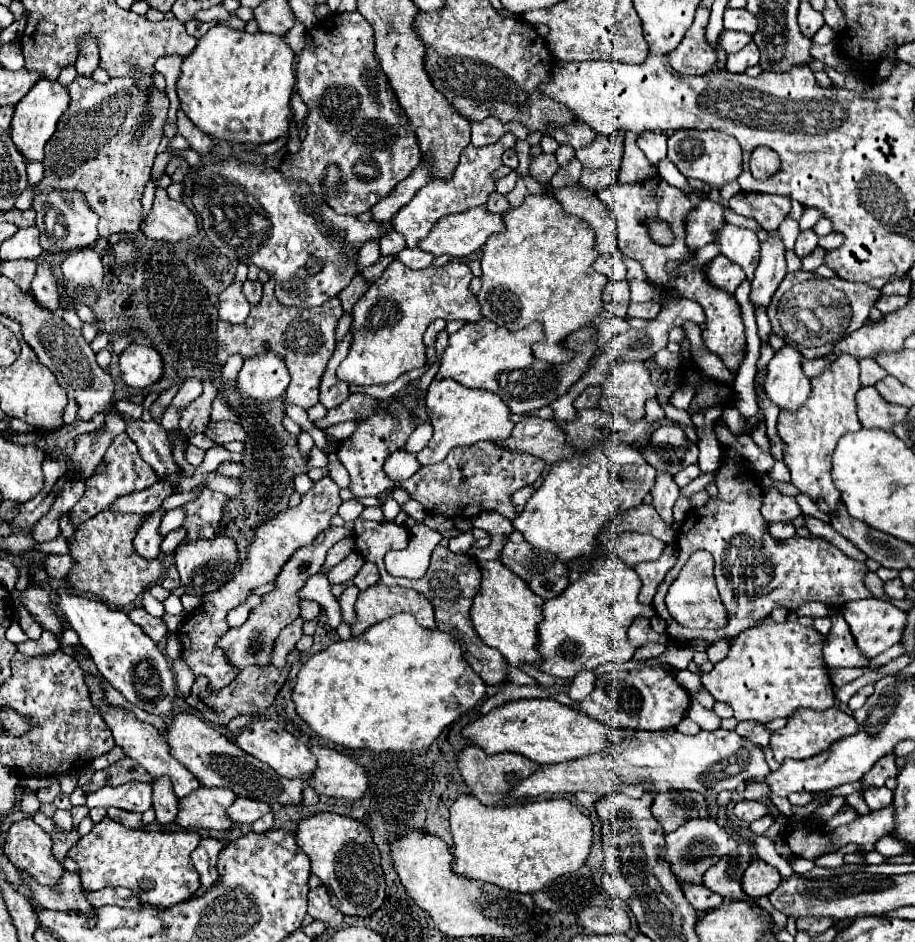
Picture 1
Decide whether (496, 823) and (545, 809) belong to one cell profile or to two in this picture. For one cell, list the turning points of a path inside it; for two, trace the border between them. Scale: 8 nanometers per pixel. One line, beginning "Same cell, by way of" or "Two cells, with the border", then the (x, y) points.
Same cell, by way of (507, 820), (523, 817)

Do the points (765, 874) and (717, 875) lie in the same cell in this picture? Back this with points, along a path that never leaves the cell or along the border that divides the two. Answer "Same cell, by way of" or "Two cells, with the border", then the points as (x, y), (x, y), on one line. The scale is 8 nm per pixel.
Two cells, with the border (754, 856), (753, 860), (750, 862), (750, 865), (746, 868), (746, 871), (743, 873), (741, 879), (741, 887), (742, 890), (751, 899), (755, 901)

